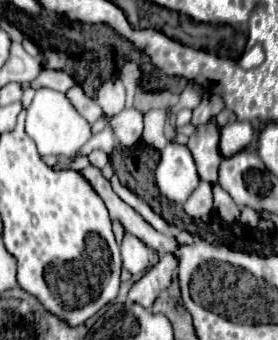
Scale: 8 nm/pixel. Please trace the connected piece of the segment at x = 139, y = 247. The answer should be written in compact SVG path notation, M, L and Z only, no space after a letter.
M137 236L123 238L121 244L121 256L123 256L123 268L127 268L131 274L139 274L149 266L149 248L143 244Z

